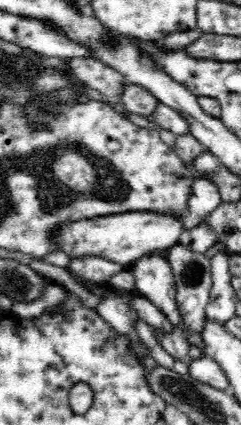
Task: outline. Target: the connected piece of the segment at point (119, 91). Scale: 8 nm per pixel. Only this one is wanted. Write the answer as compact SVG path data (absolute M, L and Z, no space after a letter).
M71 57L65 59L68 67L73 70L76 79L99 91L107 97L107 101L122 105L122 94L124 93L125 76L107 64L89 57Z

